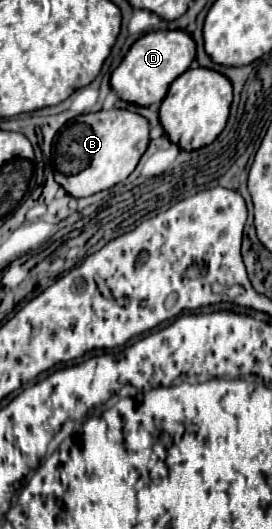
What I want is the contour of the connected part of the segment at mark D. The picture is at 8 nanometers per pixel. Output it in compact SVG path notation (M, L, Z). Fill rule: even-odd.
M183 29L149 31L133 43L125 59L121 61L121 65L113 71L111 87L121 99L135 103L135 105L149 107L153 103L161 103L171 83L189 69L189 65L195 59L195 53L197 53L195 39Z

